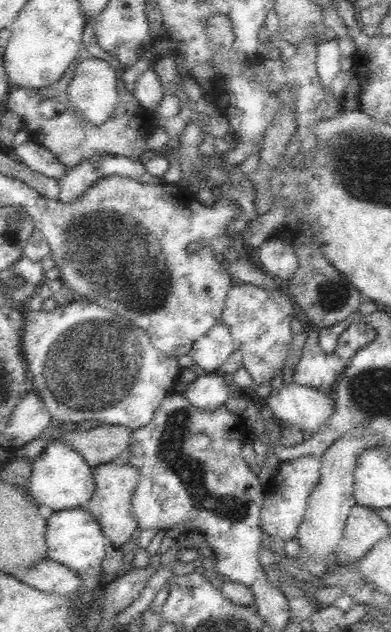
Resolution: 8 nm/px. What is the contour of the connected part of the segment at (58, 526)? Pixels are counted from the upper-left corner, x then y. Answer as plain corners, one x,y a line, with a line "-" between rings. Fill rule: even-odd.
82,508
65,509
64,513
54,512
47,519
45,542
47,558
74,570
81,579
81,589
84,589
86,593
94,592
100,577
106,546
111,544
95,517

